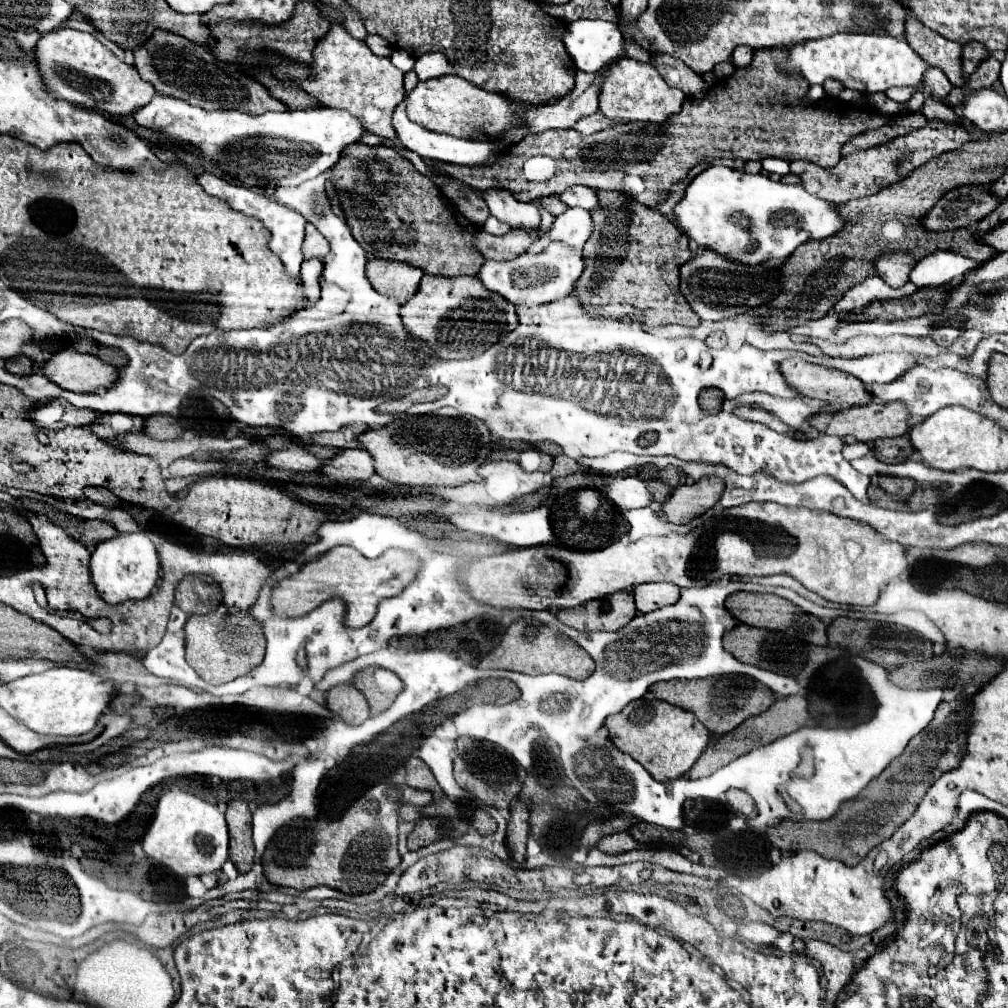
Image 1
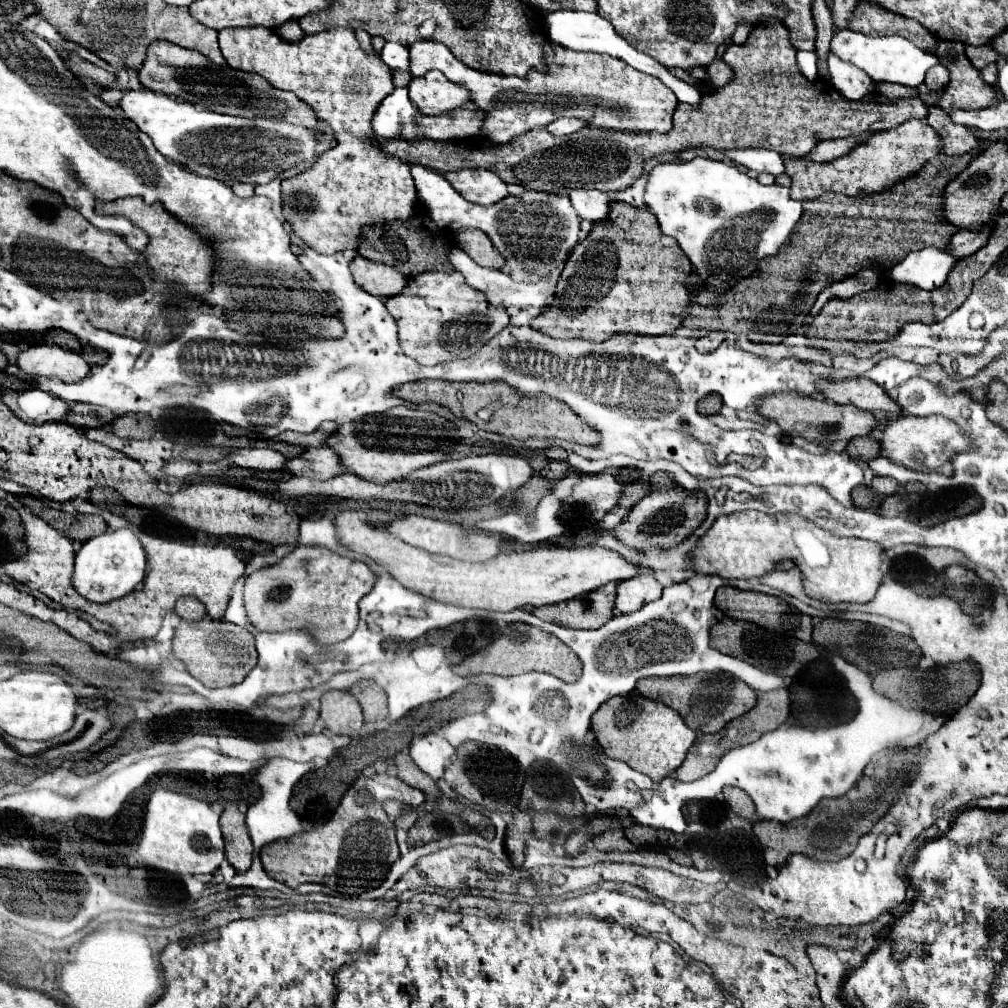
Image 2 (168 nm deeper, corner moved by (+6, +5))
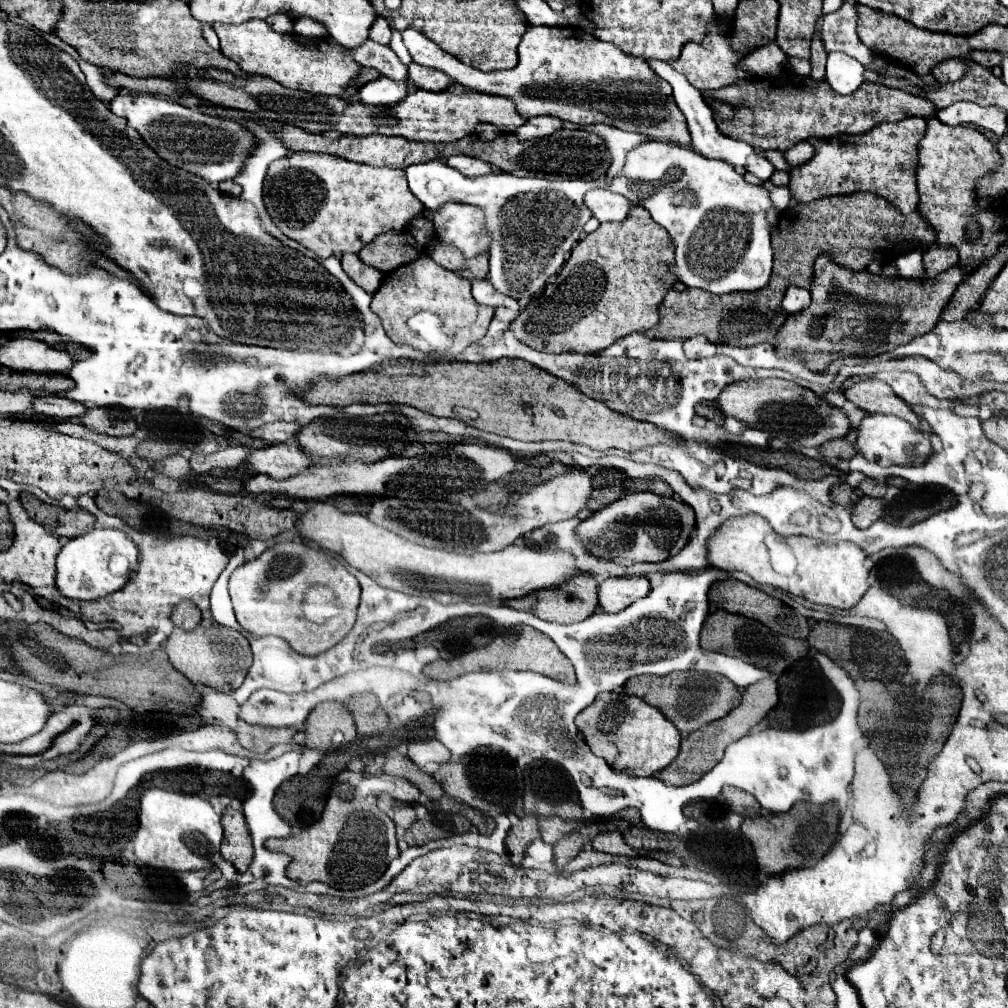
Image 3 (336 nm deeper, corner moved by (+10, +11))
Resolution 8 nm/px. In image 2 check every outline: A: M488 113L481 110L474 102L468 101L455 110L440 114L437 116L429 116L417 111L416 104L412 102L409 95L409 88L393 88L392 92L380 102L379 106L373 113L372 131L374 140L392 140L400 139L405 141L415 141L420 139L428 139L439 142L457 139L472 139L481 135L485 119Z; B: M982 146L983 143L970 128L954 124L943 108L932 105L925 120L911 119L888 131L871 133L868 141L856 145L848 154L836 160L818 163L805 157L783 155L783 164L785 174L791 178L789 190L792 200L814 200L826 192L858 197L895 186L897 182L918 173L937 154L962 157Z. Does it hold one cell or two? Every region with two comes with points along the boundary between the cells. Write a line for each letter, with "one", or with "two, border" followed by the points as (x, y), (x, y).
A: two, border (417, 111), (413, 119), (414, 127), (423, 138)
B: two, border (924, 121), (939, 137), (941, 152)

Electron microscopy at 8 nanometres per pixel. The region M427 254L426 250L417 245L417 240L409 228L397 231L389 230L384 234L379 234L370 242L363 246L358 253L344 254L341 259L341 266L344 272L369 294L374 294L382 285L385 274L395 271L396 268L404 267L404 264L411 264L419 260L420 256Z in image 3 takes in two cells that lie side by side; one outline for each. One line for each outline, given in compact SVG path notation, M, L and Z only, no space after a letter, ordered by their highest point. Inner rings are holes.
M409 228L379 234L358 251L360 260L385 274L404 267L404 264L411 264L425 254L426 250L417 245L417 240Z
M358 253L344 254L341 259L341 266L344 272L369 294L374 294L382 285L382 279L385 273L382 273L375 266L369 266L360 260Z

